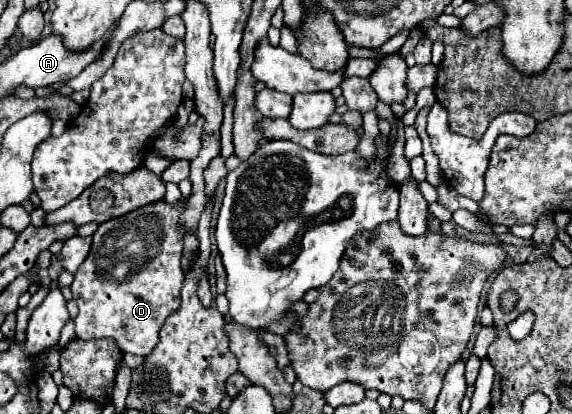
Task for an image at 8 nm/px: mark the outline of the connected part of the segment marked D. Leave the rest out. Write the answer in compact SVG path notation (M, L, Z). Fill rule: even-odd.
M179 198L177 204L169 204L167 200L157 200L137 208L119 218L107 220L99 224L93 234L91 252L85 258L85 264L75 272L71 294L79 308L75 318L75 336L81 340L89 338L113 338L121 352L131 352L139 356L147 356L153 352L159 340L159 330L163 328L169 314L179 308L179 292L185 280L181 270L181 254L183 254L183 228L179 224L181 214L185 210L189 198Z

